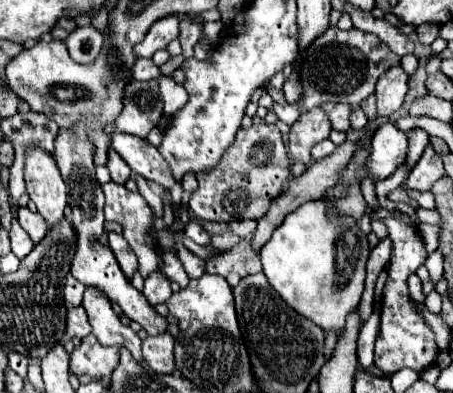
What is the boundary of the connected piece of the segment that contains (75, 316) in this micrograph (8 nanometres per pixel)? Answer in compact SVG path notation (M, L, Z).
M71 307L67 311L67 335L83 339L89 333L91 333L91 325L87 321L87 313L83 311L83 307Z

